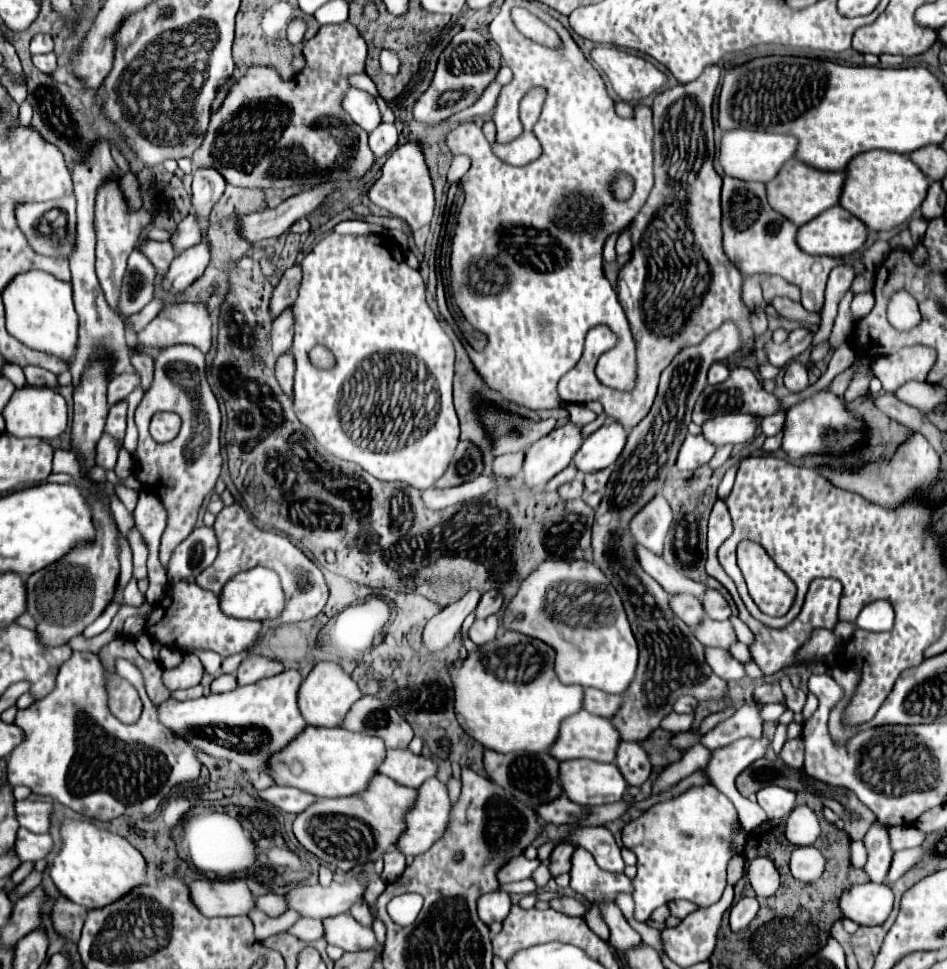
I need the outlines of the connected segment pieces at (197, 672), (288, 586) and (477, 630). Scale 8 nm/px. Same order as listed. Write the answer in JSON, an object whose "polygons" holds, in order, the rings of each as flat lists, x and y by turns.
{"polygons":[[[186,656,178,668,162,672,162,682,168,690,180,690,180,688,190,688,200,684,202,674,204,670,198,656]],[[234,502,232,506,226,506,218,514,214,530,216,530,216,536,220,542,220,552,218,552,214,564,196,576,196,584,200,588,206,588,206,590,219,594,222,591,222,586,226,584,226,580,230,580,238,572,250,570,254,566,270,568,280,576,282,588,286,592,286,608,282,610,282,616,278,616,278,620,262,620,260,638,268,630,272,630,280,624,294,624,294,622,302,622,302,620,312,620,322,612,322,608,326,606,326,600,328,600,326,580,324,580,320,568,300,548,296,548,286,536,260,530,238,502]],[[488,616,486,620,476,620,468,634,470,634,470,640,476,644,476,646,482,646,486,642,492,642,496,638,496,630,498,630,498,616]]]}

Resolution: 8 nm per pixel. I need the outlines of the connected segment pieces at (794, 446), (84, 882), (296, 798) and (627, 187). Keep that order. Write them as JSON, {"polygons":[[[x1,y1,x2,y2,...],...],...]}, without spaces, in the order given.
{"polygons":[[[816,392,800,404,792,406,784,422,782,450,796,460,806,454,846,454,860,446,866,434,866,424,860,416,846,410,842,400,830,392]],[[66,820,62,824,62,840,64,846,50,864,50,876,68,900,84,906,86,910,112,904,118,896,126,896,126,892,146,884,146,860,122,836,102,830,92,822]],[[270,786,262,792,258,792,258,796,264,802,268,802,268,804,272,804,284,812,292,812,292,814,300,814,302,810,306,810,316,800,316,796,306,794,298,788,288,788,288,786]],[[616,174,614,176,614,180,612,180,612,184,610,184,610,192,612,192,612,196,616,198,616,200,628,200,630,196,632,196,632,192,634,192,634,182,632,182,632,178,628,176,628,174]]]}

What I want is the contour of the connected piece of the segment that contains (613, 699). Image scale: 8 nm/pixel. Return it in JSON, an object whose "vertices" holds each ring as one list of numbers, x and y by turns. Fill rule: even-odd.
{"vertices":[[586,688,584,690,584,710,596,716,606,716,612,718,614,712,620,708,620,696,606,694,596,688]]}

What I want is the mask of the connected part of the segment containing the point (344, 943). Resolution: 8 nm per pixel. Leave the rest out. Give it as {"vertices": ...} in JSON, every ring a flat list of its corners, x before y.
{"vertices":[[338,914,322,920,326,924,324,940,332,946,340,946,346,952,358,952,374,948,376,936,372,928,364,928,350,914]]}

